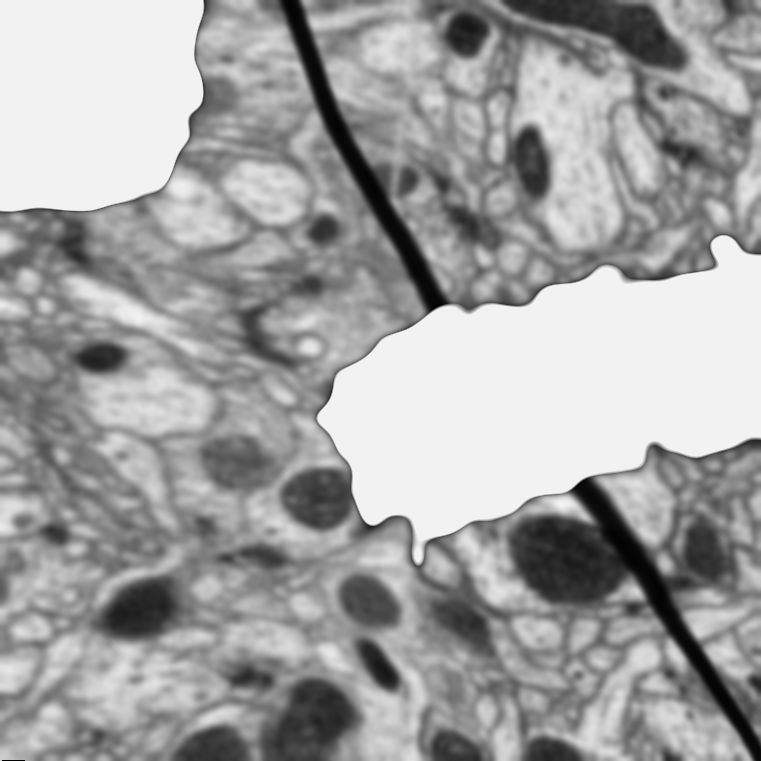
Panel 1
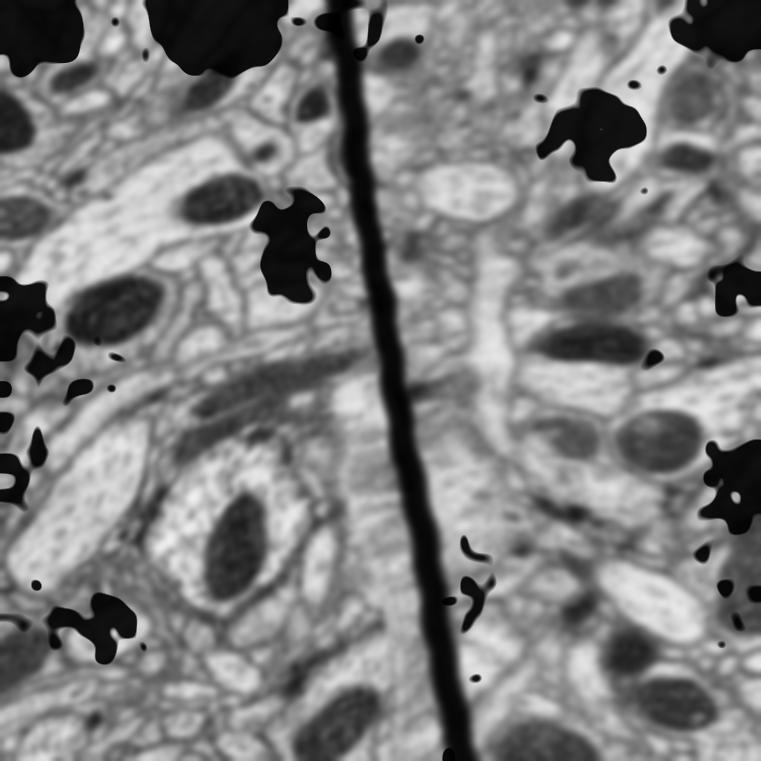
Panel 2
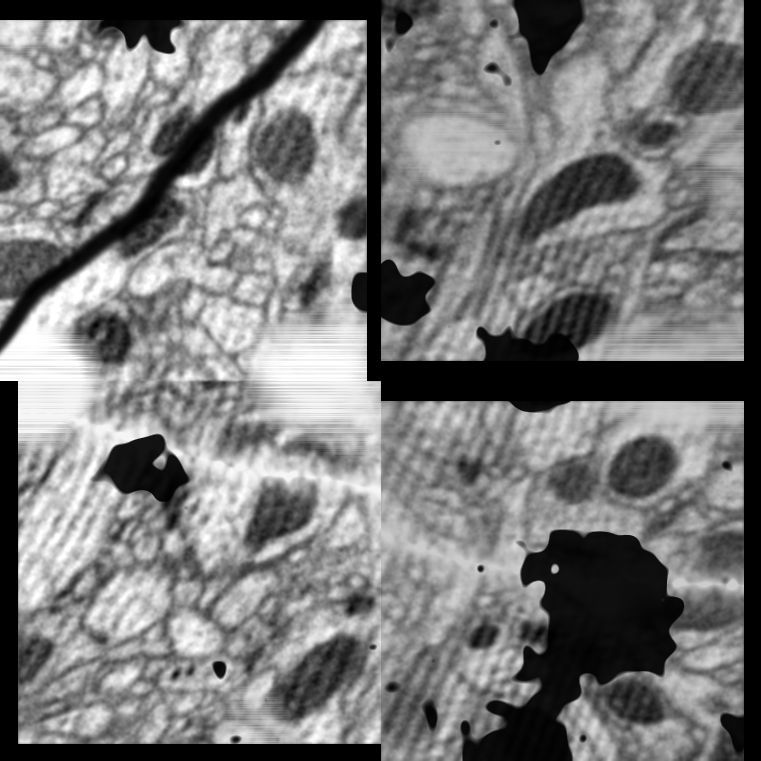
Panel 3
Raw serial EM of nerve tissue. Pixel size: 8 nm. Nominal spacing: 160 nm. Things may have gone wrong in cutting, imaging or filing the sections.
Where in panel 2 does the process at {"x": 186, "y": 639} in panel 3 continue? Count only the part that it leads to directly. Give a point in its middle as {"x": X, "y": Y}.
{"x": 231, "y": 671}

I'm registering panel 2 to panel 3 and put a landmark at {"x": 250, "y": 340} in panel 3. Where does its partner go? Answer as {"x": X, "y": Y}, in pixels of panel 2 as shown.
{"x": 294, "y": 309}

